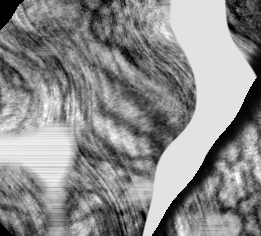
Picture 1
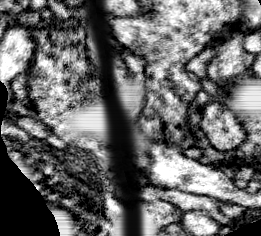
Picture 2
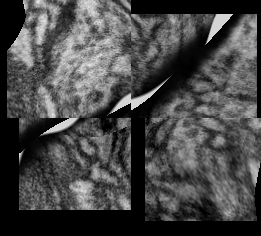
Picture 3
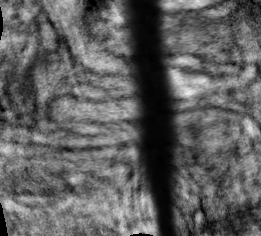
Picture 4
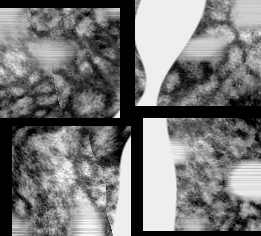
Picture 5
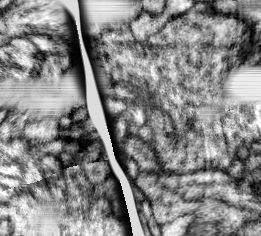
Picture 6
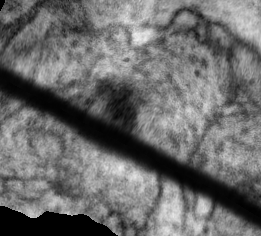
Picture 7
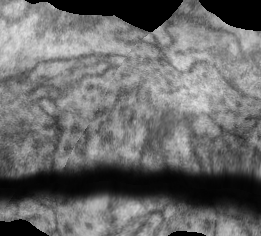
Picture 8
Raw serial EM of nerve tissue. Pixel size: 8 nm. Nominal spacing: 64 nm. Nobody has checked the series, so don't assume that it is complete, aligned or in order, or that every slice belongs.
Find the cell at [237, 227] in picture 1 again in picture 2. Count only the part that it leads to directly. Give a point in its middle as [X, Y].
[198, 225]

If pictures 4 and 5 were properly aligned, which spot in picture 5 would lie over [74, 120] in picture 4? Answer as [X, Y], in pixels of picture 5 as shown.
[25, 187]

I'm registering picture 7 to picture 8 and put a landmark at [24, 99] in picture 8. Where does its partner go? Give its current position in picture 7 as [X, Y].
[254, 110]

